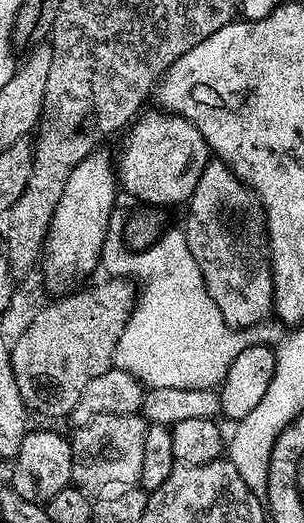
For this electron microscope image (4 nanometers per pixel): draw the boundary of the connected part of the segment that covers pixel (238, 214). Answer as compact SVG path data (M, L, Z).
M215 158L209 159L207 166L202 170L202 178L198 178L198 186L194 186L194 194L186 202L188 208L188 217L182 223L182 231L186 238L186 246L190 250L190 254L194 254L194 262L198 262L198 270L204 279L206 290L210 294L210 298L214 298L214 302L218 306L218 310L222 310L222 318L226 318L226 322L232 328L237 330L252 330L255 324L263 322L267 316L273 315L272 307L272 265L268 259L268 249L266 247L266 229L264 227L264 210L260 207L258 197L252 193L251 188L247 188L242 181L233 174L228 165L223 164Z

